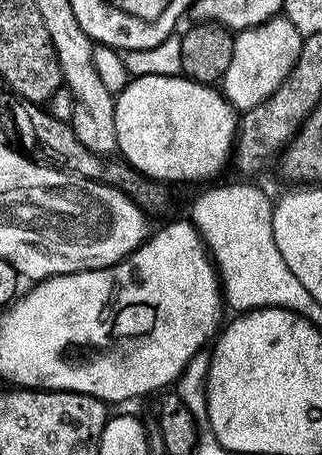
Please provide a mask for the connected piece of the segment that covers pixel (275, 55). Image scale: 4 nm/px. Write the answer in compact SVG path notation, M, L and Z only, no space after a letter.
M282 16L265 20L265 24L257 24L257 28L238 31L233 44L233 60L229 60L229 68L221 79L223 97L239 112L257 108L257 104L261 104L273 92L277 92L279 85L286 80L289 72L297 64L304 37L304 34L297 32L297 28L293 28L293 24L289 24L289 20Z

